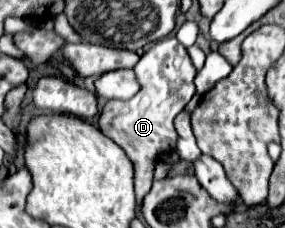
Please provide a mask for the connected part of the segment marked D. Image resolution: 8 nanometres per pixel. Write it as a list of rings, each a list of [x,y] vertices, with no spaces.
[[[168,36],[164,40],[158,40],[150,50],[144,52],[140,62],[134,66],[134,72],[142,90],[130,100],[108,100],[108,104],[102,108],[98,124],[100,130],[118,146],[122,146],[126,156],[132,160],[136,198],[138,202],[142,202],[142,198],[152,186],[154,160],[160,154],[172,152],[176,148],[178,134],[174,128],[174,118],[196,94],[196,68],[186,48],[174,36]]]

